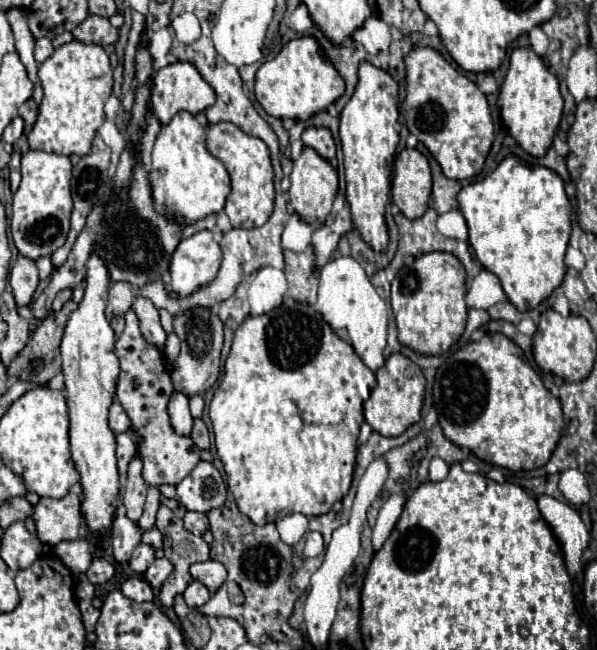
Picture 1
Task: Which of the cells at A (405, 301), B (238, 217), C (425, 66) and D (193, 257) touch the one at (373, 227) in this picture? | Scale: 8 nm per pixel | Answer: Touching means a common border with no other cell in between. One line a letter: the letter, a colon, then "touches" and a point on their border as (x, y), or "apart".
A: apart
B: apart
C: touches (399, 113)
D: apart

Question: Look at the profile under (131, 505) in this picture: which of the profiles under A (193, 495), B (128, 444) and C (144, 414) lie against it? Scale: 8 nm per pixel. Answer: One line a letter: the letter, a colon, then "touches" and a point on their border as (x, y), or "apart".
A: apart
B: touches (128, 464)
C: touches (141, 468)

